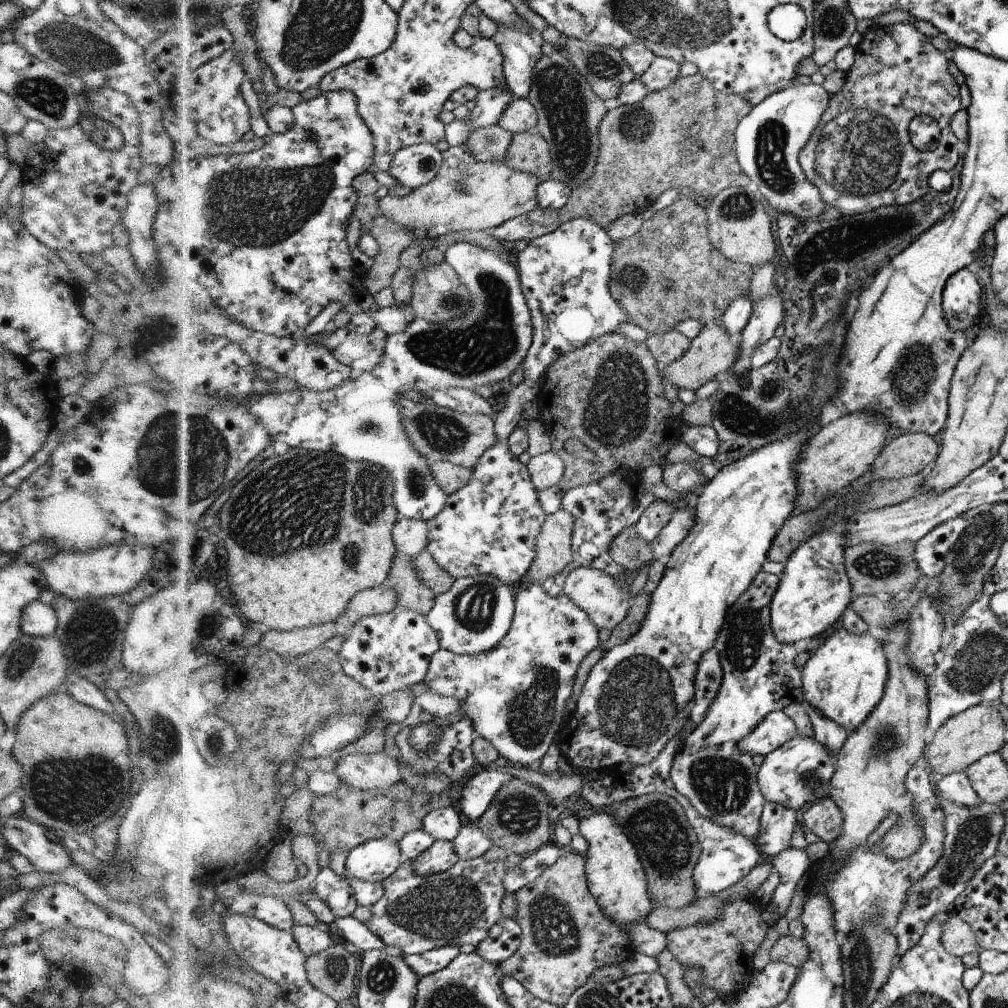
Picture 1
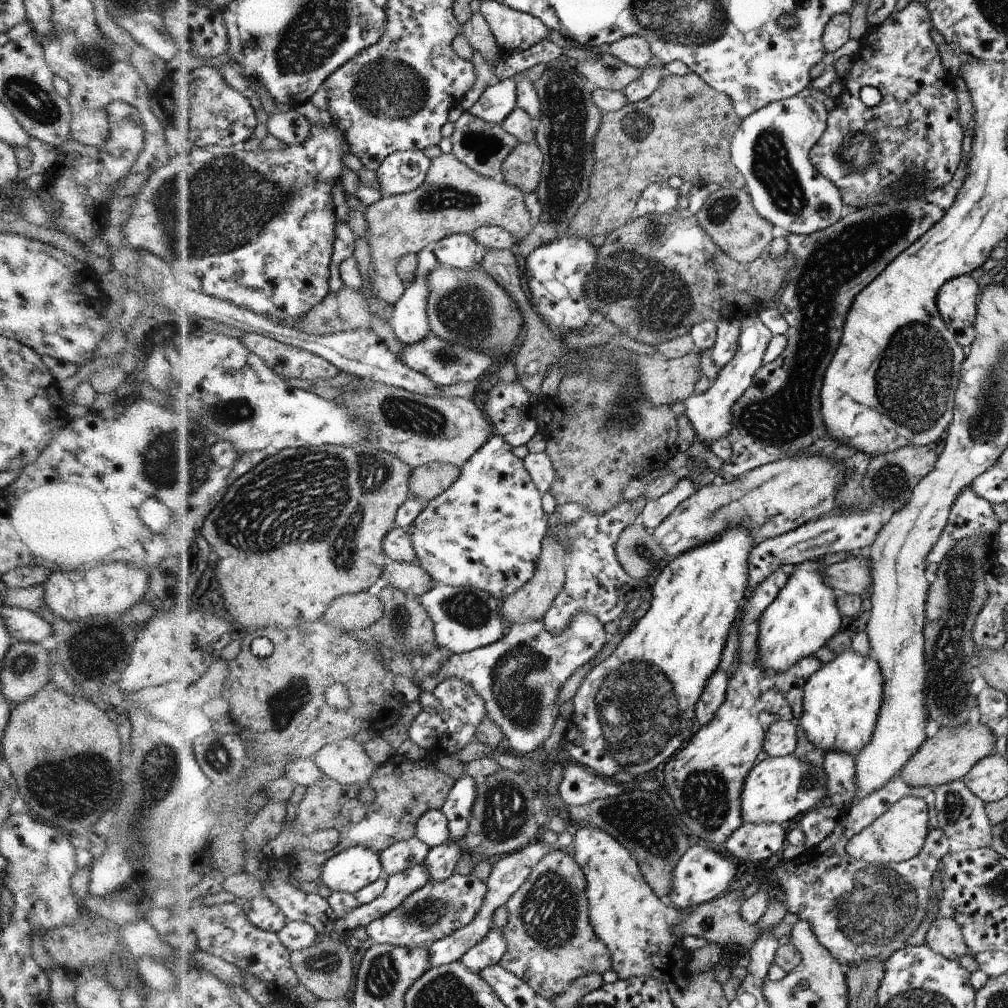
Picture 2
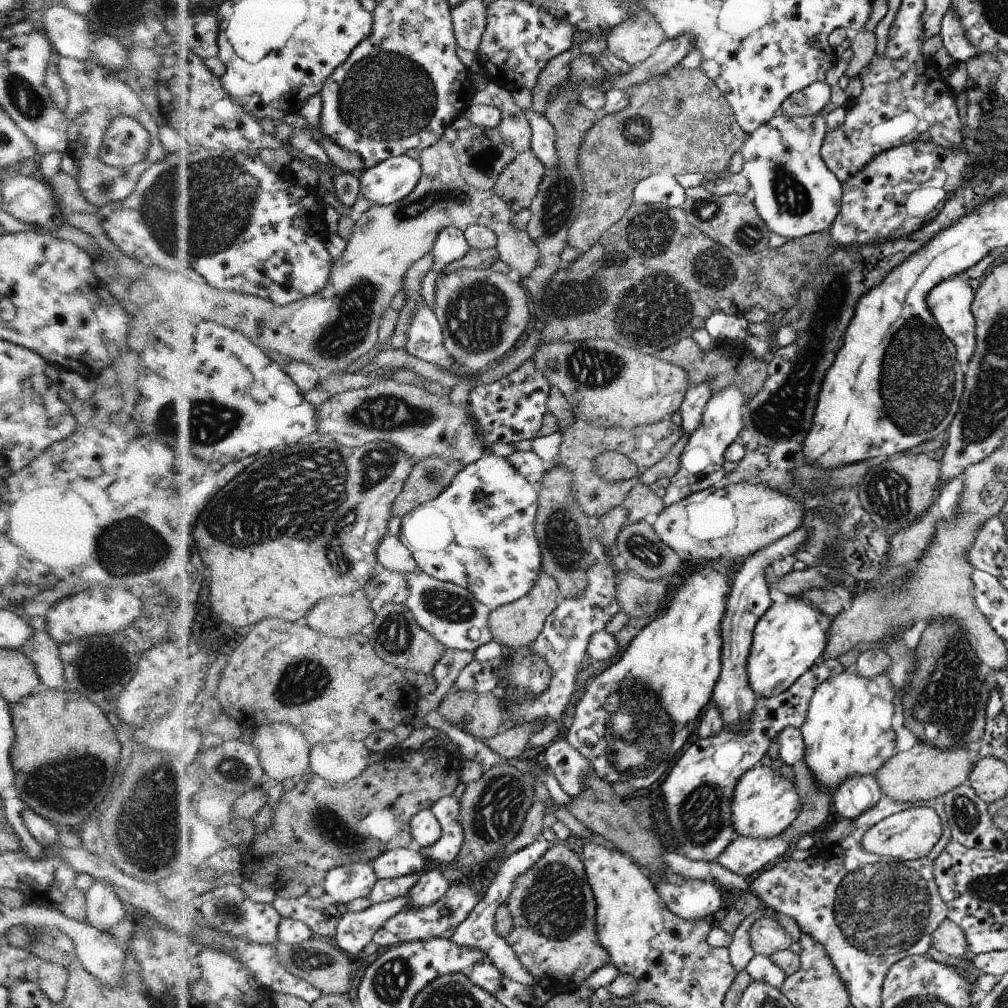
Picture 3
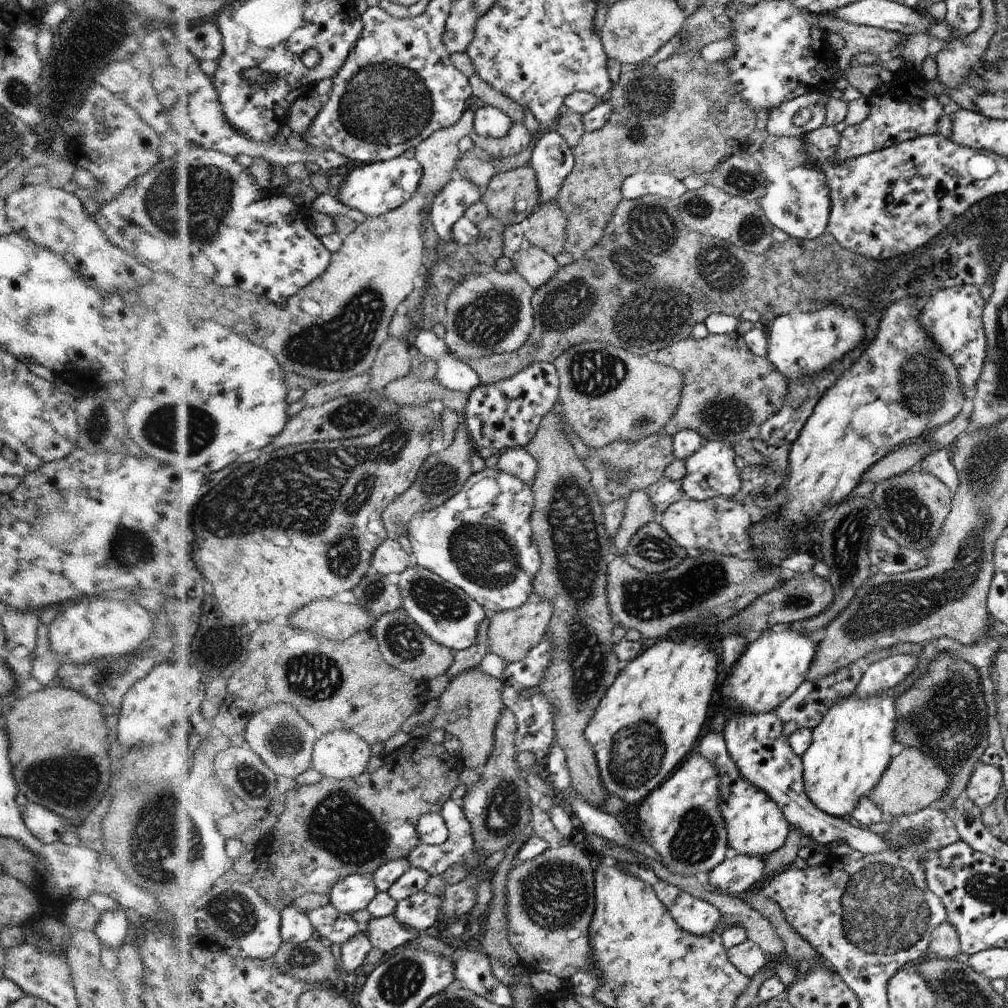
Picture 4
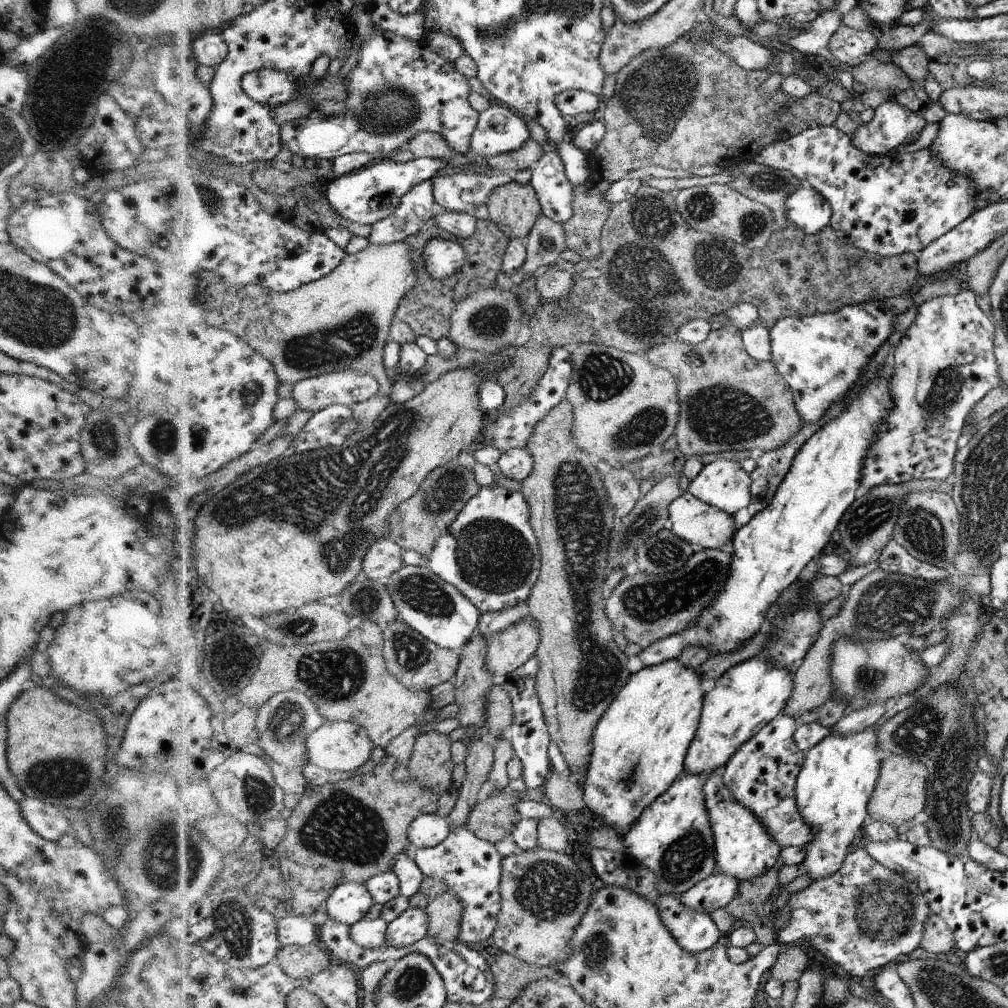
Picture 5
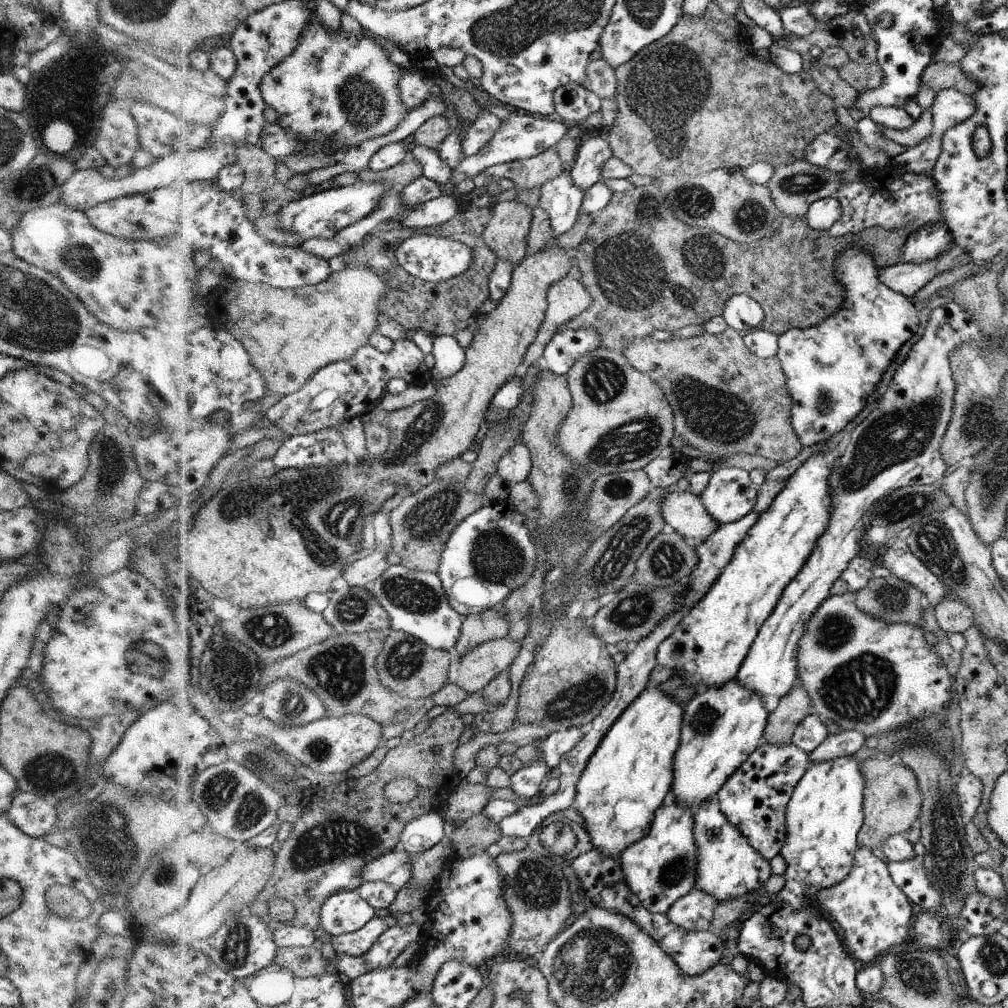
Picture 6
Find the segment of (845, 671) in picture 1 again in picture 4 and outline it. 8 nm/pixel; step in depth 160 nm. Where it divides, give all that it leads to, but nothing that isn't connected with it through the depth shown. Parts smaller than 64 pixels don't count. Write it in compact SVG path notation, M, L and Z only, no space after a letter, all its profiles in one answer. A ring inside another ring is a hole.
M891 692L866 700L852 694L828 706L821 724L813 729L812 745L801 756L806 758L806 795L814 806L840 819L852 814L860 798L869 795L889 769L896 726L897 704Z

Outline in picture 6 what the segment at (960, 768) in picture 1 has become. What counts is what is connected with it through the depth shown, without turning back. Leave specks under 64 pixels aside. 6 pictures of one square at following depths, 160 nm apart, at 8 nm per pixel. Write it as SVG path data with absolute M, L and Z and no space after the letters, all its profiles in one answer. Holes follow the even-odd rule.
M881 756L868 759L861 764L862 774L866 778L865 801L862 804L865 812L865 824L858 834L858 847L866 846L870 850L879 850L879 844L894 834L904 835L912 828L918 818L920 806L924 805L921 788L916 782L914 770L897 759Z

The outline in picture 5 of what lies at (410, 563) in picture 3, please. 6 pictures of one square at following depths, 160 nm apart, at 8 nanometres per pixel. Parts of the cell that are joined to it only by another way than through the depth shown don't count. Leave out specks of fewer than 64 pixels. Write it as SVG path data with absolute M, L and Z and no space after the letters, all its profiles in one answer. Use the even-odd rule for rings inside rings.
M384 538L366 554L362 573L368 579L388 582L396 572L406 566L404 554L404 548L398 542L392 538Z

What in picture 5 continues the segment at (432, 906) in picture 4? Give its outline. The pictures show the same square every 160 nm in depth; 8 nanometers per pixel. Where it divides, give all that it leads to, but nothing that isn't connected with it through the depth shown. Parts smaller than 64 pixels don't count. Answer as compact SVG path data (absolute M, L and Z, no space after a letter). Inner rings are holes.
M411 907L400 918L390 923L389 946L404 948L420 942L428 935L428 924L426 908Z

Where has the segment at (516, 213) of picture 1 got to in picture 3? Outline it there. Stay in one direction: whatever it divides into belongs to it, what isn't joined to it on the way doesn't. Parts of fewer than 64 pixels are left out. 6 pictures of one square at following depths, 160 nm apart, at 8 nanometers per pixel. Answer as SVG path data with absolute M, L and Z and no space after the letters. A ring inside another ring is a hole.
M444 137L439 138L433 146L425 148L421 152L421 158L423 164L424 176L417 186L417 189L404 200L397 202L396 204L390 206L380 206L374 204L374 206L362 214L362 218L356 222L353 232L348 240L348 248L344 251L344 254L340 258L334 260L333 273L330 277L330 282L328 286L319 292L318 294L309 296L308 298L303 298L300 302L293 302L292 304L282 306L276 304L272 299L262 298L256 295L250 295L250 298L238 298L238 302L242 302L242 314L246 314L246 322L242 322L242 330L250 330L250 338L266 350L277 350L282 353L282 357L289 359L290 361L300 361L303 363L308 363L313 366L323 375L329 374L342 374L348 373L350 366L354 366L358 360L362 360L366 354L370 354L376 346L379 346L378 340L380 340L380 328L382 328L382 321L386 310L390 308L392 300L402 292L404 288L404 282L406 282L406 276L412 267L426 256L427 252L431 252L433 242L436 241L438 231L444 228L446 225L456 225L457 227L464 230L468 225L484 225L486 228L493 230L497 234L497 251L499 254L499 259L503 260L509 266L509 272L511 276L515 276L521 282L524 282L528 278L533 270L537 268L541 262L541 252L537 247L537 243L529 237L529 234L524 231L519 231L514 229L510 224L510 219L514 216L514 212L511 208L504 202L496 193L490 190L480 190L474 187L470 187L469 184L462 178L461 170L459 169L459 162L456 156L454 156L454 149L452 145L448 143Z

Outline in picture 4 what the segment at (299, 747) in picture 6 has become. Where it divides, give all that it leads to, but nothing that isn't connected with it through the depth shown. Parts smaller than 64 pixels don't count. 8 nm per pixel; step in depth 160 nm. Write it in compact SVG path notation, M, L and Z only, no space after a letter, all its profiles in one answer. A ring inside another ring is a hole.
M330 732L321 735L314 752L313 767L336 781L358 778L368 771L372 746L356 732Z

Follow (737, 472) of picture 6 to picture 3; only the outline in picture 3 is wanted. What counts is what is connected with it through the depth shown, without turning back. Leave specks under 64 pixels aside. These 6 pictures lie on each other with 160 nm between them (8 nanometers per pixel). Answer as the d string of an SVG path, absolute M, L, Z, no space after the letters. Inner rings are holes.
M727 387L720 393L712 395L706 403L699 427L688 437L688 442L679 458L680 470L670 479L670 485L662 498L665 507L720 484L727 475L724 471L725 454L743 429L744 406L746 406L745 396L737 387Z

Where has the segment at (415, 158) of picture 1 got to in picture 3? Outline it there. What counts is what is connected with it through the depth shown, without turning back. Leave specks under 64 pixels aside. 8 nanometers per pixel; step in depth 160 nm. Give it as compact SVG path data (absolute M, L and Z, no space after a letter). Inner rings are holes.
M392 157L363 172L360 192L376 205L390 206L409 197L423 176L420 159Z

